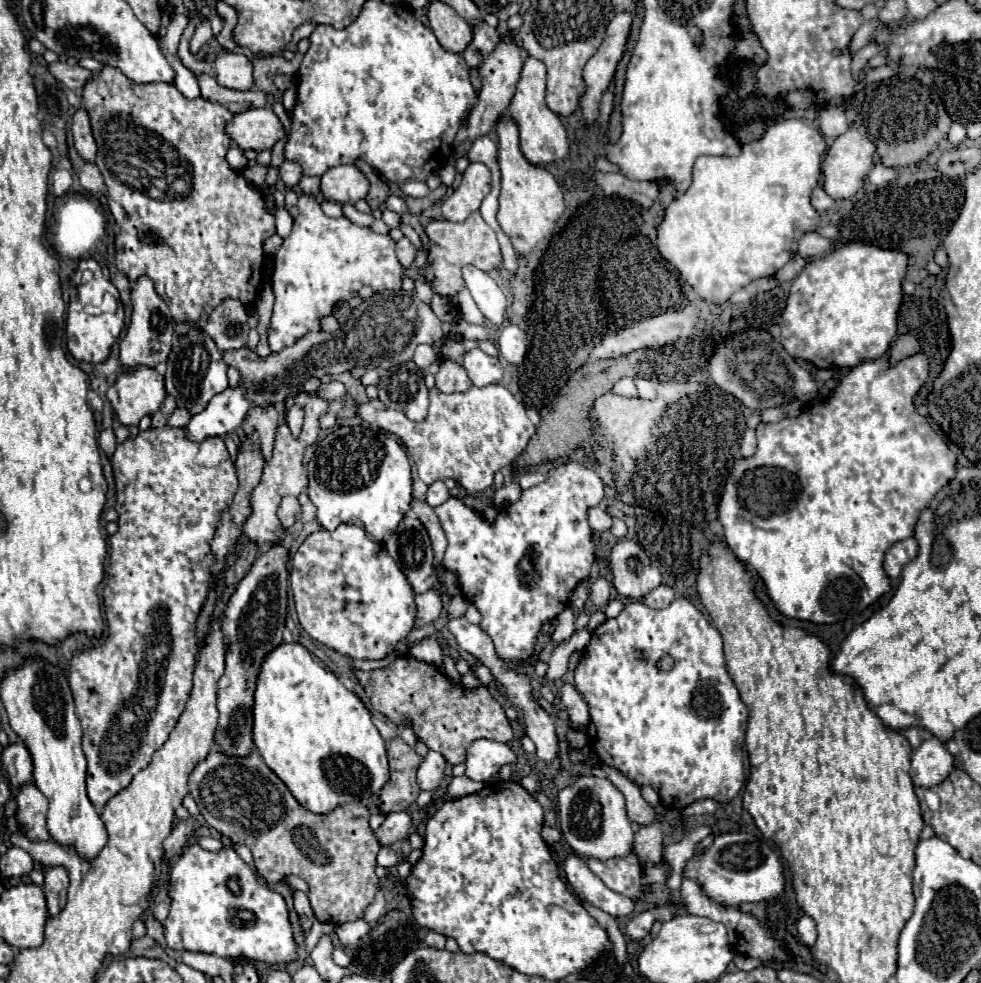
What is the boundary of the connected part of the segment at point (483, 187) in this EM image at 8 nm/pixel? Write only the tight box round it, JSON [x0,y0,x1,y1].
[442,162,490,222]

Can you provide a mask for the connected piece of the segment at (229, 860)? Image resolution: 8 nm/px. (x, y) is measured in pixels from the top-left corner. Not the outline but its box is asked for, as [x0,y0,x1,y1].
[162,844,298,964]

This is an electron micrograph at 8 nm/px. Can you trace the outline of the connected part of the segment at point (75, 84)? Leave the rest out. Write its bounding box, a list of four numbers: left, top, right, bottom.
[48,62,92,90]

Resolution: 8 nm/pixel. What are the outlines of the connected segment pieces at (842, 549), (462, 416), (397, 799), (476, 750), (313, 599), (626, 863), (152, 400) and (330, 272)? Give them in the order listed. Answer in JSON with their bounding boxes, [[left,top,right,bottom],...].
[[718,354,956,624],[358,384,536,494],[378,736,422,816],[466,740,516,782],[290,524,416,660],[588,854,648,900],[108,366,166,426],[268,196,404,352]]

